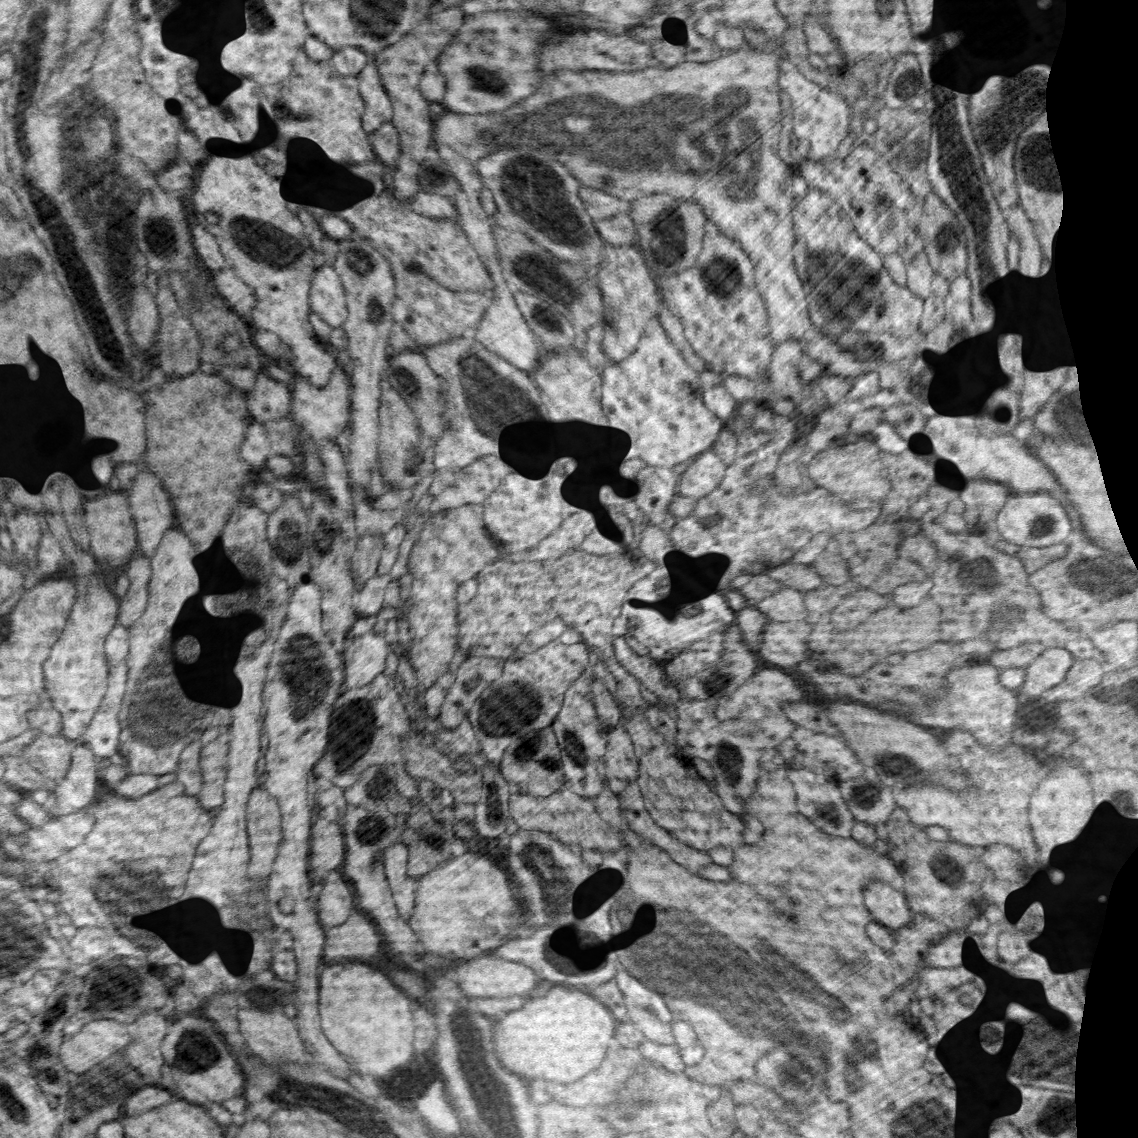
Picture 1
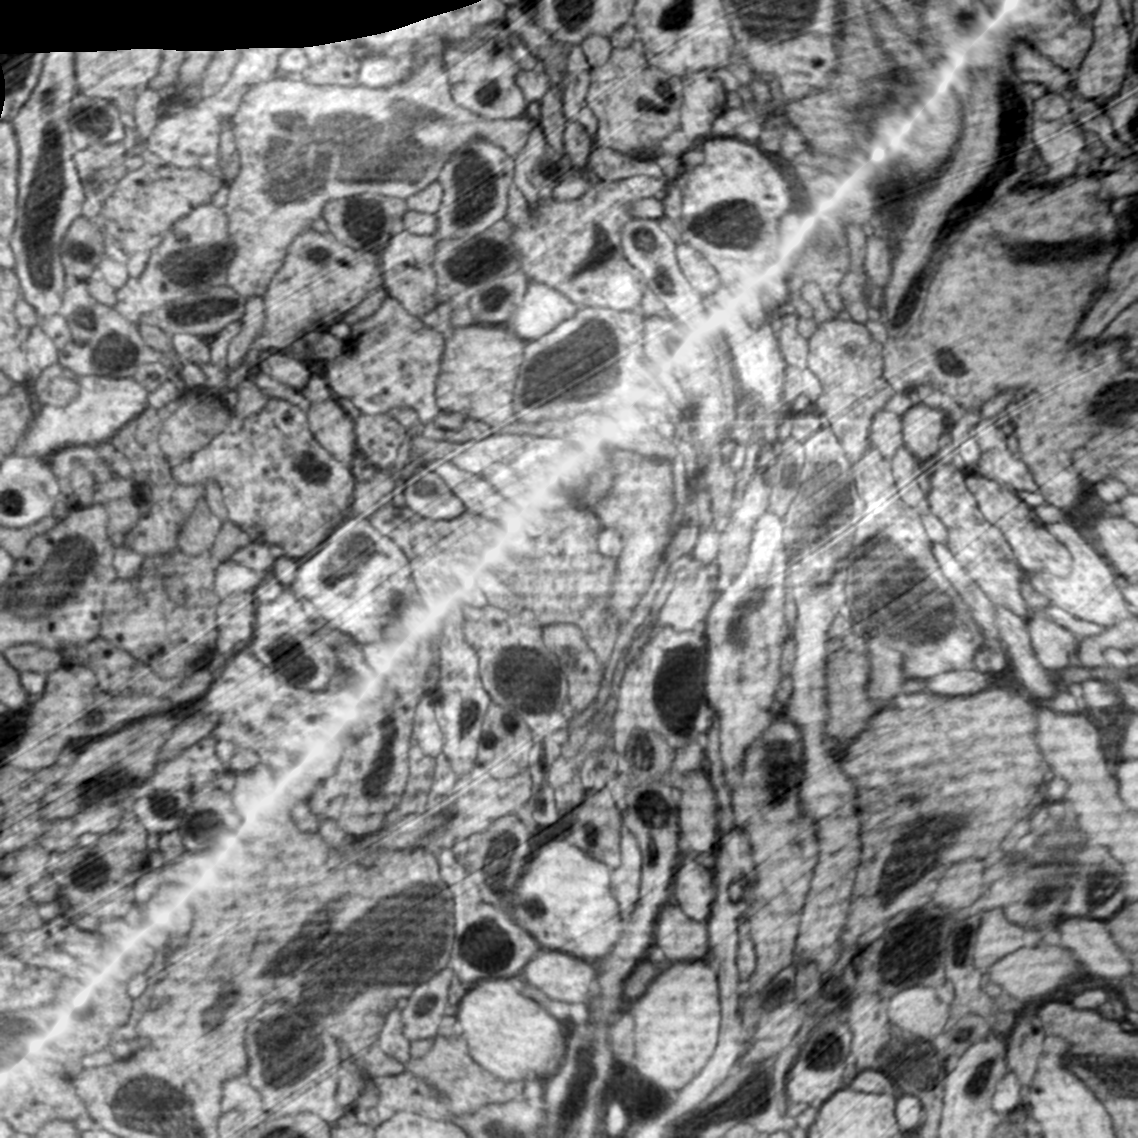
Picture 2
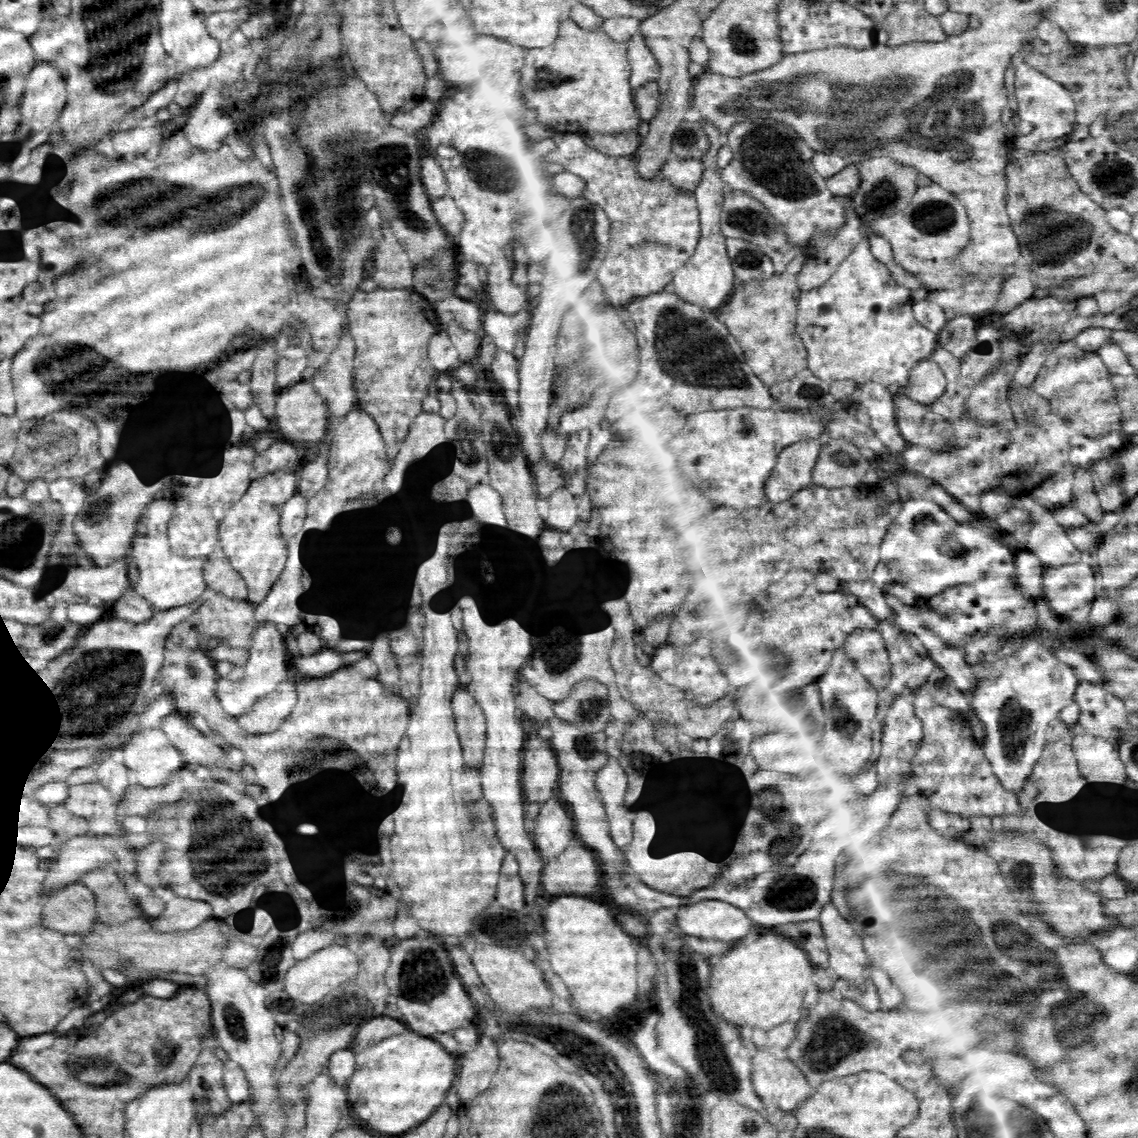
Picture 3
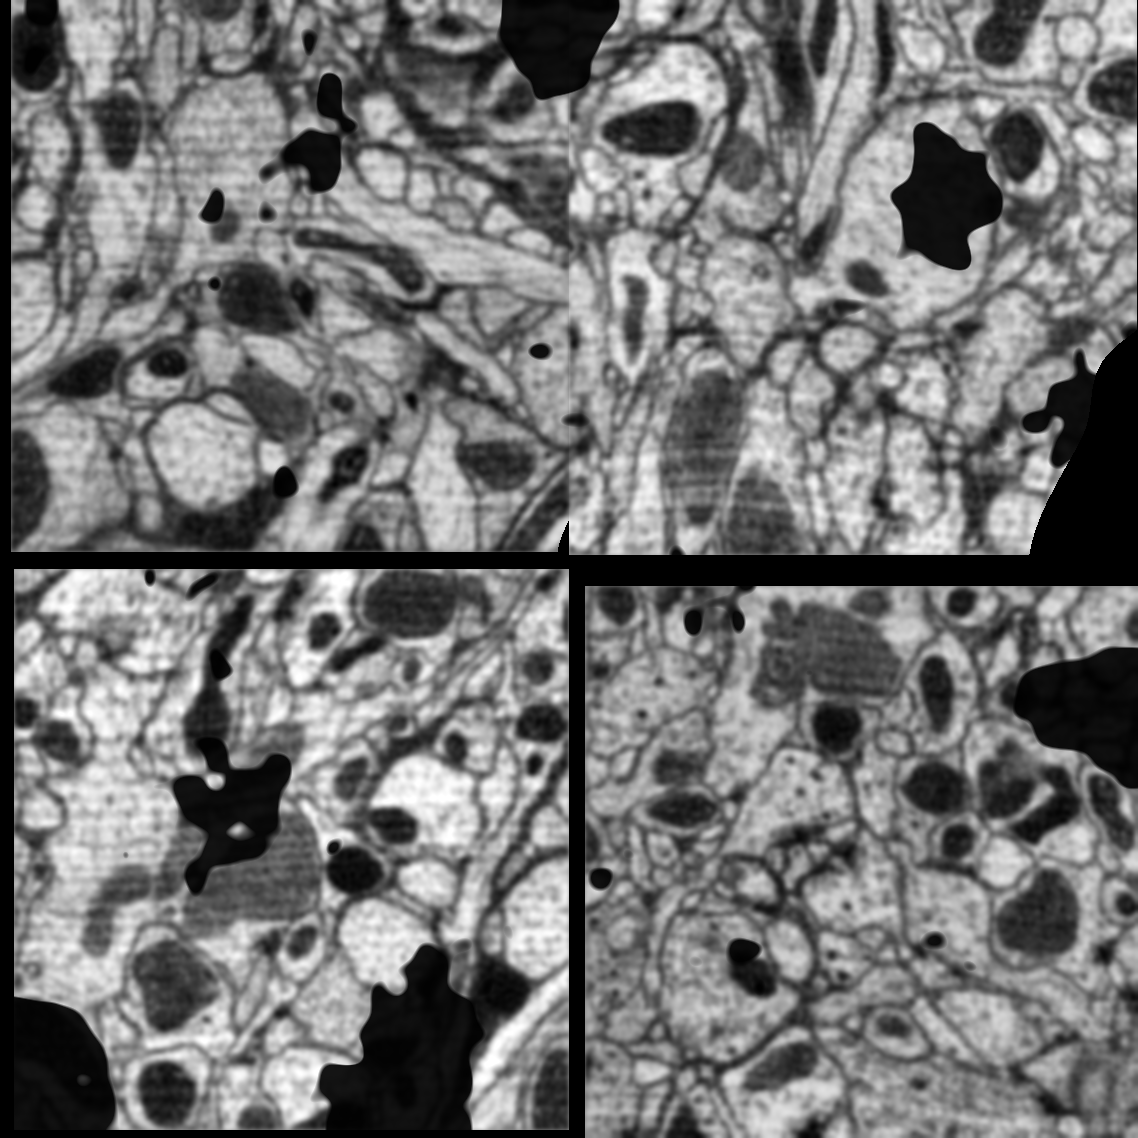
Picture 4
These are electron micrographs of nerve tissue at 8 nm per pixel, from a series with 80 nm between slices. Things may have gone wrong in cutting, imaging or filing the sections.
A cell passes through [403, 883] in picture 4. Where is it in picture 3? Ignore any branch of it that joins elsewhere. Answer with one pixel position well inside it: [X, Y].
[716, 921]

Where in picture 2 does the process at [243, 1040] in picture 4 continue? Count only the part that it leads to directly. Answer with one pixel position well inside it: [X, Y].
[392, 1041]

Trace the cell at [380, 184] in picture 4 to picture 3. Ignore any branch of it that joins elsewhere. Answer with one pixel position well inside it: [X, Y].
[147, 754]

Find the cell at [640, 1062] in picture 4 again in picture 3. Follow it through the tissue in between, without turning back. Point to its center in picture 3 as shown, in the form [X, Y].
[1048, 542]

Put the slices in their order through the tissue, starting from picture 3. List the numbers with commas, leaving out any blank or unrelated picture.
3, 1, 2, 4

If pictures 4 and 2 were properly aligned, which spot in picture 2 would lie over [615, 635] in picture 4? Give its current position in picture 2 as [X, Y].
[102, 153]

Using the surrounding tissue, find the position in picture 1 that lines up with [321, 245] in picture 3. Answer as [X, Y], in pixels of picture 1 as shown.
[102, 329]

